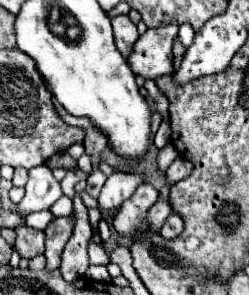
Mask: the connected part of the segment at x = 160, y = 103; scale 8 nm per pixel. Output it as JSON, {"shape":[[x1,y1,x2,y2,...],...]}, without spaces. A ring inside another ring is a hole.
{"shape":[[146,80,144,84,145,89,148,91,149,96,154,100,157,105,157,111,161,117,167,117,169,115,169,101,168,99,159,91,155,81]]}

